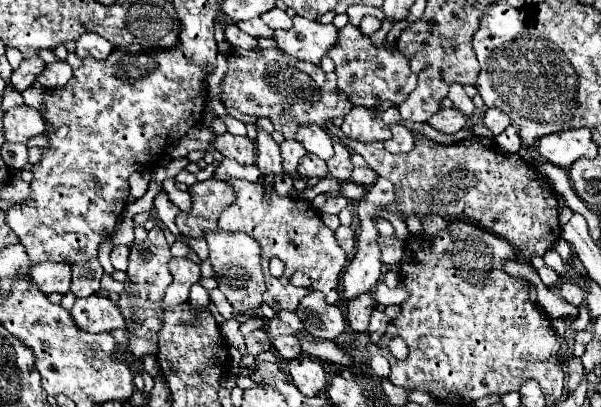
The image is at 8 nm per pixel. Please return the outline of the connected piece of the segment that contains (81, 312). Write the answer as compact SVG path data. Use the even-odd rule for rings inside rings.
M99 295L79 297L71 309L71 315L79 331L85 333L111 333L126 328L119 307L111 299Z

